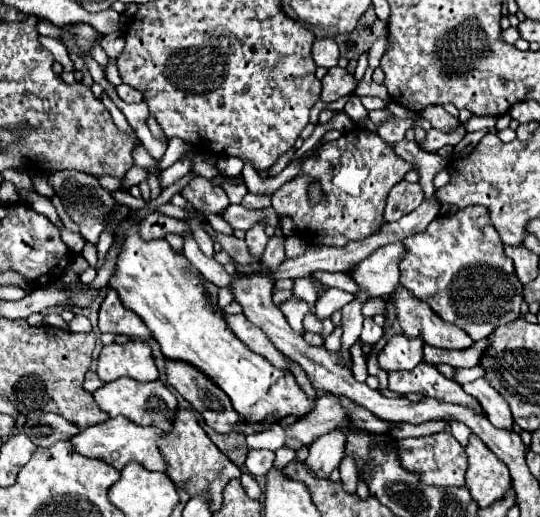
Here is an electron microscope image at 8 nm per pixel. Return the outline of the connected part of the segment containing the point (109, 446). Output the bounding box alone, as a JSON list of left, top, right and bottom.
[70,416,166,472]

